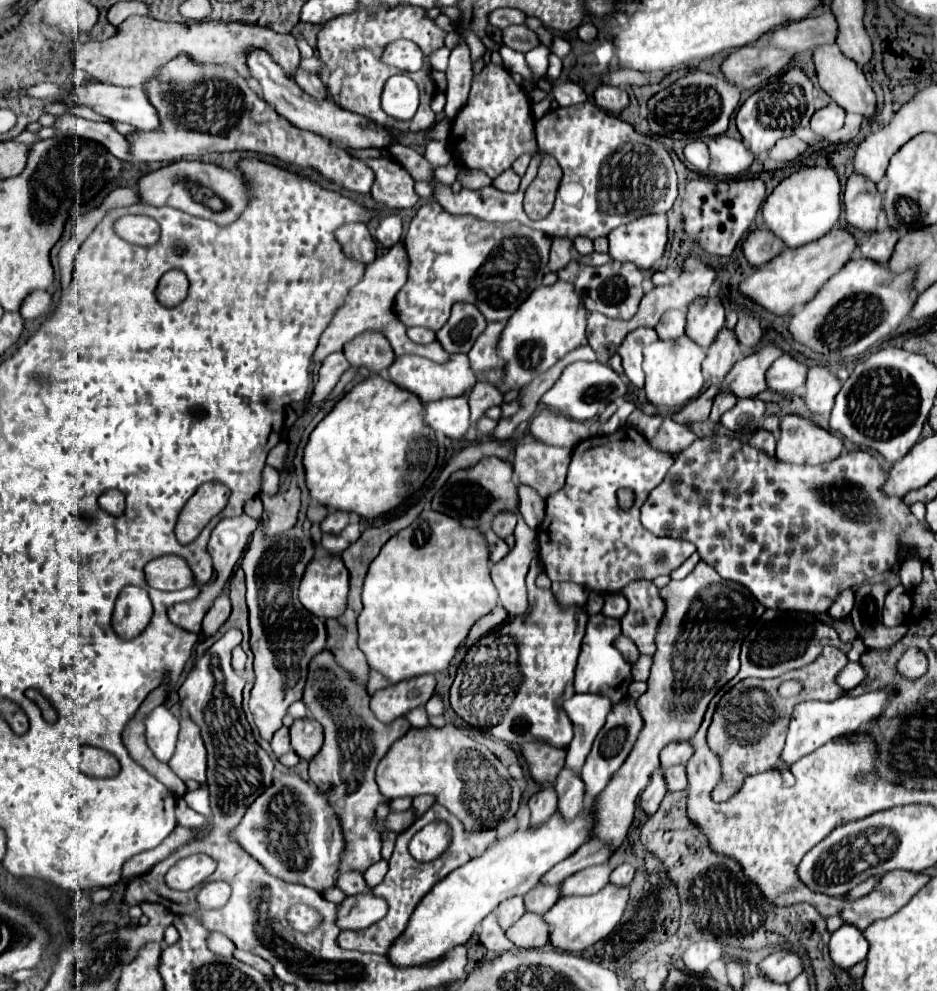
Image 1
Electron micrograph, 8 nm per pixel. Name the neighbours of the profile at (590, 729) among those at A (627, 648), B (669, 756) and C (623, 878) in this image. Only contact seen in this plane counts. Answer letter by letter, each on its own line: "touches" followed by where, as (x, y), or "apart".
A: apart
B: apart
C: apart

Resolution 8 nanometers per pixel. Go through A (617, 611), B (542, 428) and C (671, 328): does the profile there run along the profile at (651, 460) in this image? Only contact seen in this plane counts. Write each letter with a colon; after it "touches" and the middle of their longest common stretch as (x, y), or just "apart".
A: touches (612, 592)
B: touches (581, 440)
C: apart

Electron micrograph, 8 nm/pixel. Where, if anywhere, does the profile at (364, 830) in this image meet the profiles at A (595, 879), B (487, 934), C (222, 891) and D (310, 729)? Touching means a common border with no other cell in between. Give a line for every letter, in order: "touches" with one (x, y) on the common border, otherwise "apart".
A: apart
B: apart
C: apart
D: touches (322, 736)

